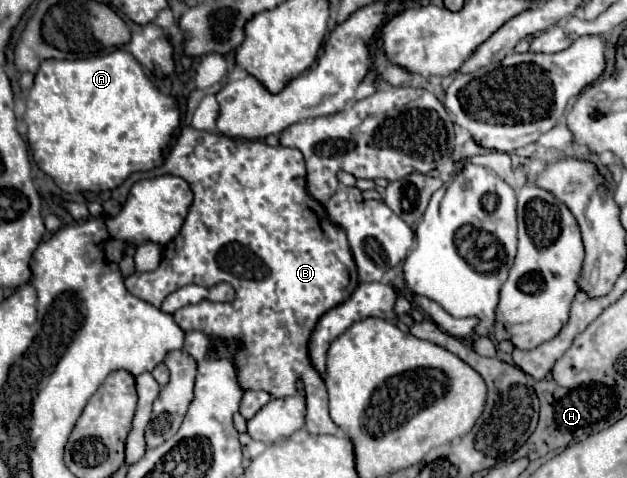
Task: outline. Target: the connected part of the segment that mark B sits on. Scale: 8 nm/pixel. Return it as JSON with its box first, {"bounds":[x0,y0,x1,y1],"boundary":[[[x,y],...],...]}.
{"bounds":[112,126,358,434],"boundary":[[[188,126],[182,130],[176,146],[160,168],[132,174],[124,184],[112,190],[112,198],[124,204],[126,194],[136,180],[162,174],[184,178],[192,188],[194,200],[188,208],[188,216],[178,238],[164,246],[160,266],[152,272],[126,278],[126,288],[134,296],[158,308],[172,290],[178,290],[186,284],[212,286],[214,280],[232,284],[236,290],[236,298],[232,302],[202,300],[200,304],[184,306],[182,310],[174,312],[178,326],[186,332],[200,330],[210,336],[210,340],[240,342],[242,348],[236,350],[232,360],[236,366],[236,380],[244,390],[264,390],[272,398],[282,398],[294,396],[296,384],[304,382],[306,408],[312,410],[312,418],[306,418],[304,428],[310,434],[336,434],[338,426],[328,414],[328,394],[324,394],[324,380],[310,364],[308,342],[318,318],[330,308],[348,300],[356,290],[358,270],[344,230],[334,226],[322,204],[318,204],[306,192],[306,166],[300,150],[268,146],[262,140],[232,140],[222,134],[200,132]]]}

